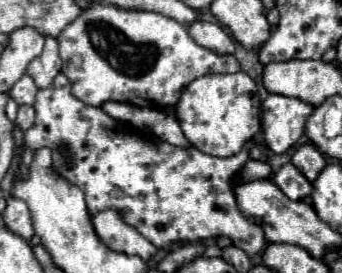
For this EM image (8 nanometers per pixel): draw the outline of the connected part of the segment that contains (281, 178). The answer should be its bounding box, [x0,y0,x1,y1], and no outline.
[274,164,312,200]

